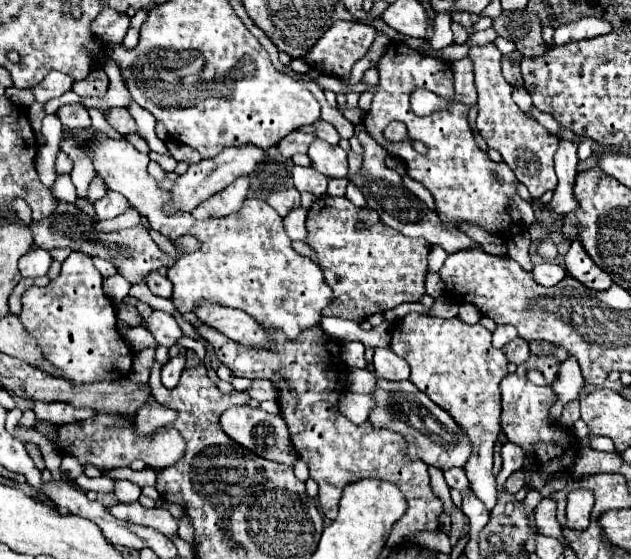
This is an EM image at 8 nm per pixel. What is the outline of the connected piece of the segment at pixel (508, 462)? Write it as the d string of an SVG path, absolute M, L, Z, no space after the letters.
M507 442L507 444L503 446L503 450L501 450L501 456L503 456L503 468L501 468L501 472L497 474L497 482L499 482L497 488L499 488L499 490L503 488L503 484L505 484L505 480L509 478L511 472L523 468L525 452L523 452L523 448L521 448L519 444Z

